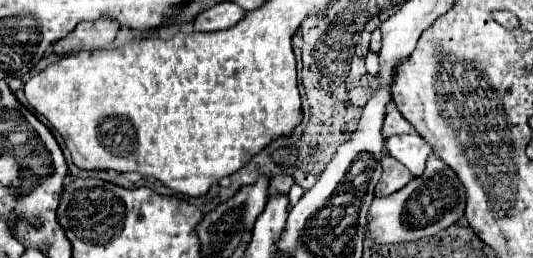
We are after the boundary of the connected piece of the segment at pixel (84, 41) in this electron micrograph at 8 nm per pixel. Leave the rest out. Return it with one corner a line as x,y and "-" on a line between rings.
97,19
89,23
79,23
75,31
71,31
67,37
59,39
53,45
53,53
65,55
71,51
81,51
81,49
101,49
105,45
111,45
115,35
119,31
119,25
107,19

